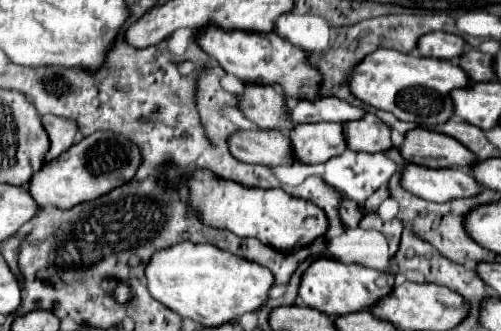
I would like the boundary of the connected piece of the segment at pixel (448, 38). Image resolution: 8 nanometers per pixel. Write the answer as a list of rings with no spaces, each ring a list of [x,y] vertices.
[[[431,32],[419,40],[419,50],[423,56],[443,58],[443,60],[459,58],[465,52],[465,46],[467,42],[461,36],[449,32]]]

